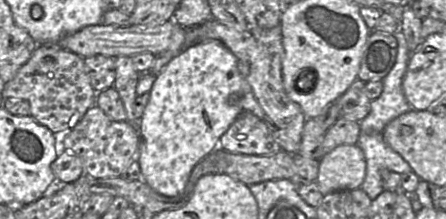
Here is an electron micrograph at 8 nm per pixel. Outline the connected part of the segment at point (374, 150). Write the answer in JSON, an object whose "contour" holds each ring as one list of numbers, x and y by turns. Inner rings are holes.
{"contour":[[398,30,394,35,398,42,396,61,390,72,382,80,383,90,381,95,377,99,371,101,369,114,360,121,360,134,357,142,357,145,363,150,366,160,366,175,360,188,371,200,374,200,379,194,385,191,385,181,380,175,380,169,387,168,398,174,405,174,412,171,409,163,399,153,394,151,383,138,384,128,390,121,414,109,405,98,402,87,411,53,401,30]]}

